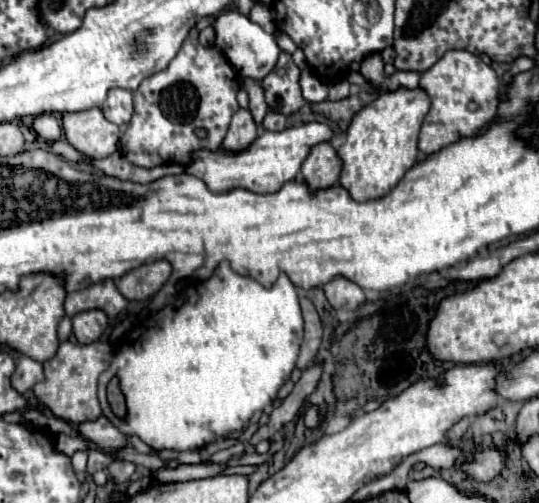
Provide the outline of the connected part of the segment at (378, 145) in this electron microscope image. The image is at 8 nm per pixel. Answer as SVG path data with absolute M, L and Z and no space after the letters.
M398 87L378 95L372 103L354 115L346 131L346 143L338 149L338 155L344 161L340 185L346 187L356 201L384 197L404 177L406 169L416 163L418 131L428 109L430 99L424 89Z

